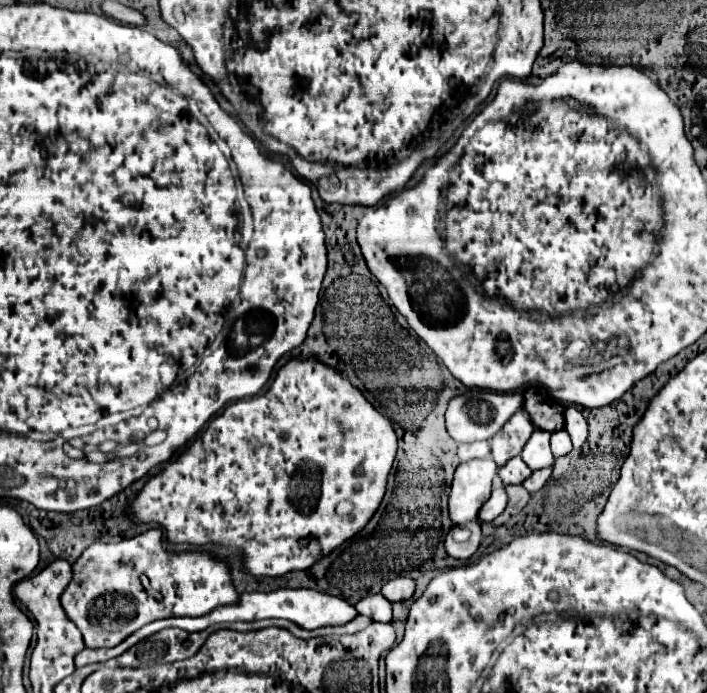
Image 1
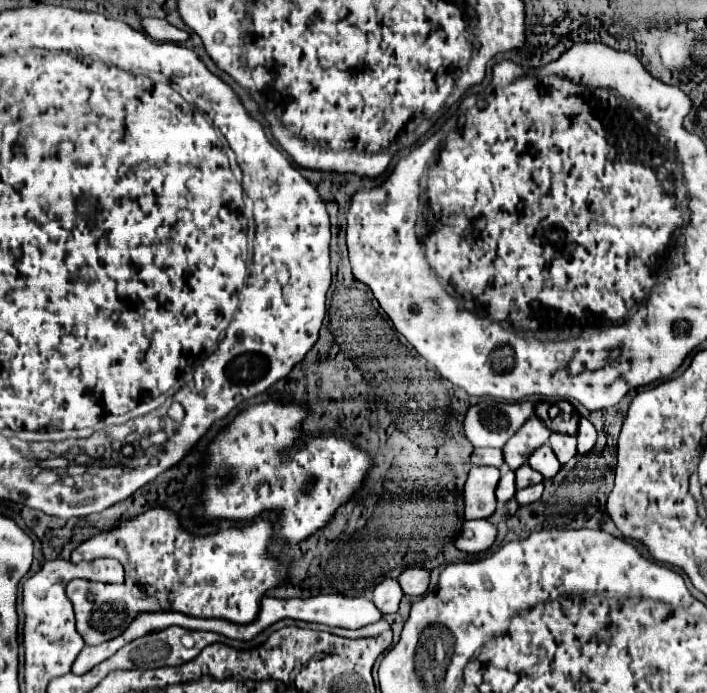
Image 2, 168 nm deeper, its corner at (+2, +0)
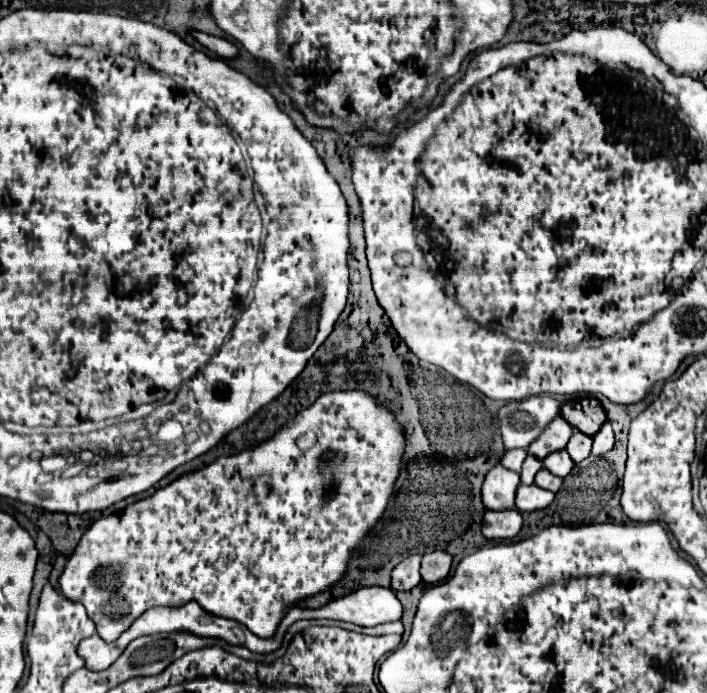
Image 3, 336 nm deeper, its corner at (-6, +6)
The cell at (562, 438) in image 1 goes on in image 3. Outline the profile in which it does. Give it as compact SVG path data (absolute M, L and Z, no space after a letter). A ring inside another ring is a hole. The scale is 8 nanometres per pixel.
M574 431L574 435L570 437L570 441L566 445L566 451L574 463L586 459L590 455L590 449L592 449L592 437L588 437L580 431Z

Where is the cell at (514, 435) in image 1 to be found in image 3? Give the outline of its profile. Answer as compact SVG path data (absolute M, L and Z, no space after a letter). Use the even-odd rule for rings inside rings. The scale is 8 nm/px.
M556 417L542 431L542 435L528 445L526 453L532 455L532 457L536 457L536 459L544 459L548 453L564 449L566 443L568 443L568 437L572 437L572 433L574 433L574 429L562 417Z

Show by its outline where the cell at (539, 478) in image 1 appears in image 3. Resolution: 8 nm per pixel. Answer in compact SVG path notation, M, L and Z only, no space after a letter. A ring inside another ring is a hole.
M520 485L516 491L516 507L520 511L536 511L536 509L544 509L552 503L554 493L552 491L544 491L538 485Z

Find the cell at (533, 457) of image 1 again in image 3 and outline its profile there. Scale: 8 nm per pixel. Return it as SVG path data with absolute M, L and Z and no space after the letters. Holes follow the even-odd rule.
M560 449L560 451L554 451L550 453L548 457L544 457L544 467L548 471L552 471L554 475L558 477L566 477L570 473L570 469L574 467L574 461L570 459L570 455L566 453L566 449Z

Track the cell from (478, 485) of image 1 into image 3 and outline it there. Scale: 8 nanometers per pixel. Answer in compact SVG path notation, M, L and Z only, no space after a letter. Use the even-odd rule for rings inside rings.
M494 465L482 483L482 503L490 511L504 511L514 507L514 495L520 485L520 475L516 471Z

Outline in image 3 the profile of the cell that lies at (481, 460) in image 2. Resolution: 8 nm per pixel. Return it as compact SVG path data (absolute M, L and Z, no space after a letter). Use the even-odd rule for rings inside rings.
M506 449L500 457L500 463L506 467L506 469L512 469L512 471L520 471L522 467L522 461L526 457L526 451L524 449Z

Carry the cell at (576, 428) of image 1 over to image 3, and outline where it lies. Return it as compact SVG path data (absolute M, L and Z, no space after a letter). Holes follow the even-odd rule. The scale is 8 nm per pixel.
M604 423L602 429L592 437L592 453L594 455L604 455L612 445L614 445L614 431L610 427L610 423Z

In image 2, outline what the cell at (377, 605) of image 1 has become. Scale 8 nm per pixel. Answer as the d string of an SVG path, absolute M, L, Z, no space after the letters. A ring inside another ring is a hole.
M384 579L374 589L372 601L384 615L388 615L388 613L396 613L398 611L398 603L400 603L402 597L404 597L404 593L402 593L400 583L396 579Z

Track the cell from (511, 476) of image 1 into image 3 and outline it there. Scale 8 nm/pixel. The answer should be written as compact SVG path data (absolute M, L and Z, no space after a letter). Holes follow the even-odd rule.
M540 469L540 471L536 473L534 483L536 483L538 487L542 487L542 489L548 489L548 491L556 493L556 491L560 489L560 485L562 485L562 479L556 477L554 473L550 473L548 469Z

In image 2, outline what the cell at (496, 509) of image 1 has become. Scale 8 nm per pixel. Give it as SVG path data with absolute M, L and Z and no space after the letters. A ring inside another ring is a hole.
M508 469L504 475L502 475L502 479L500 479L500 483L498 483L498 489L496 489L496 497L498 497L498 501L508 501L508 499L512 499L514 497L514 493L516 493L516 475L514 475L514 471L512 469Z

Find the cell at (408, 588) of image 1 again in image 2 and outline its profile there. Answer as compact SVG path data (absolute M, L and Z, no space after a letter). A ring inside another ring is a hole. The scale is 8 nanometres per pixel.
M406 569L400 577L398 577L402 591L406 595L412 597L420 597L426 593L428 585L430 585L430 571L428 569Z

